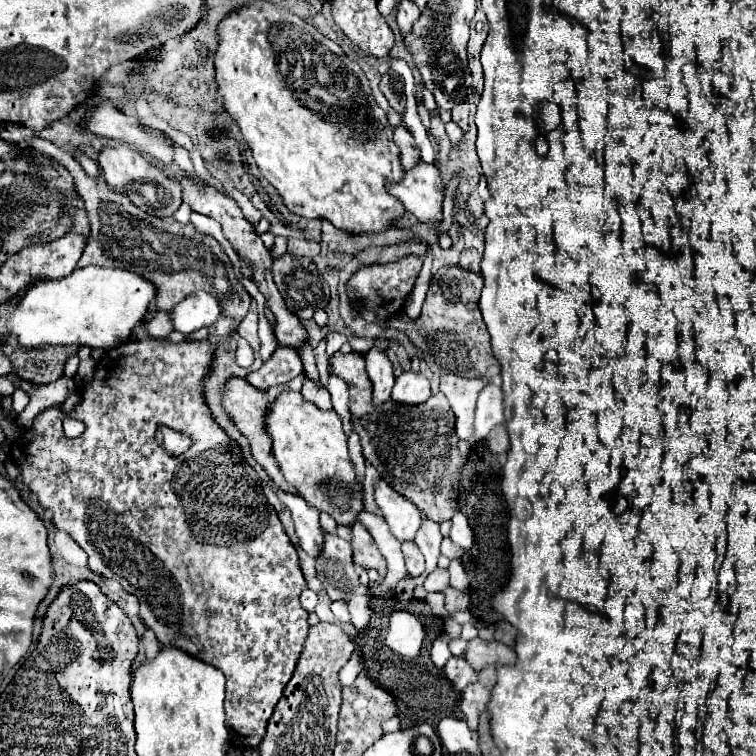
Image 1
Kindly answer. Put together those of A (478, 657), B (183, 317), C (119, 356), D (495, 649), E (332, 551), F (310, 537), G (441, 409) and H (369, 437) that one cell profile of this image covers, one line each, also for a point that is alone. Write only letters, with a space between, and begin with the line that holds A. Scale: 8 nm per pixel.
A D
B
C
E
F
G H

